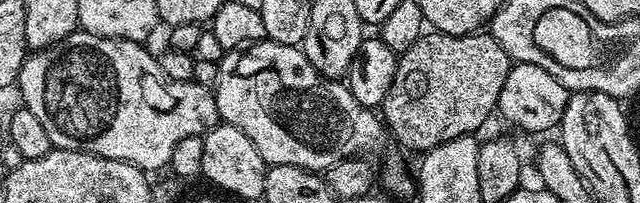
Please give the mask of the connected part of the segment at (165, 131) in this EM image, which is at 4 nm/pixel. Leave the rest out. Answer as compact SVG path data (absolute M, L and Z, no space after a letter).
M76 31L46 49L26 56L16 86L21 92L24 108L29 109L47 131L52 148L94 153L152 171L170 164L170 157L181 140L202 136L219 124L214 90L198 85L194 80L167 79L160 60L152 57L145 48L139 41L120 41Z

